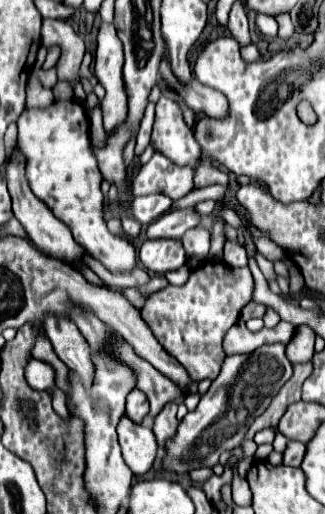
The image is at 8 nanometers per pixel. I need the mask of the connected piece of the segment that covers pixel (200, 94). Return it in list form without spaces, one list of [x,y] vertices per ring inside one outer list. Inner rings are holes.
[[[164,58],[162,64],[160,64],[160,76],[184,98],[184,102],[186,102],[196,114],[202,112],[202,114],[206,114],[206,116],[210,116],[210,118],[214,118],[214,120],[220,120],[220,118],[224,118],[224,116],[228,116],[228,100],[226,100],[220,92],[216,92],[216,90],[200,84],[198,80],[192,80],[188,86],[182,86],[182,84],[174,78],[174,74],[172,74],[166,58]]]

